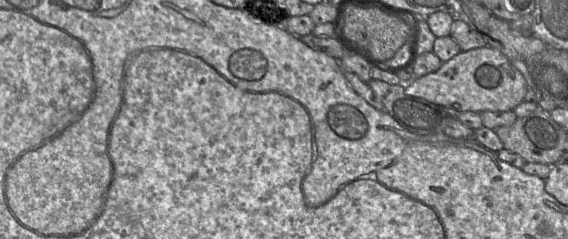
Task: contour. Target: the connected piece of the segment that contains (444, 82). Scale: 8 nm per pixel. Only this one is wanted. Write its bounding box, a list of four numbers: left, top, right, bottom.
[401,46,528,113]

